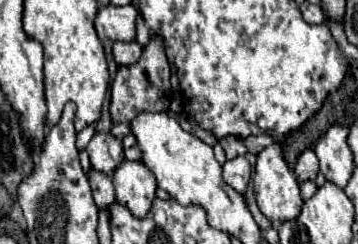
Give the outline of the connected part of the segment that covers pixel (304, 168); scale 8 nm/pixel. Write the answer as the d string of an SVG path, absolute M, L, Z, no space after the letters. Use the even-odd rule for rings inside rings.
M307 149L301 153L301 157L297 159L297 165L295 165L295 175L297 175L297 181L303 183L303 181L313 181L319 173L319 161L317 161L317 155L313 149Z

